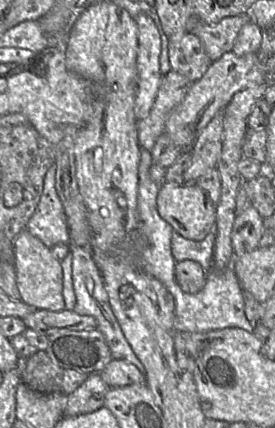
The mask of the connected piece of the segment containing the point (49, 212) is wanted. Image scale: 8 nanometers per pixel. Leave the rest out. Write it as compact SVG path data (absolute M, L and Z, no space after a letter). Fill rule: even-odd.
M54 164L45 175L43 192L27 229L49 248L60 243L69 243L67 217L56 191L56 167Z

